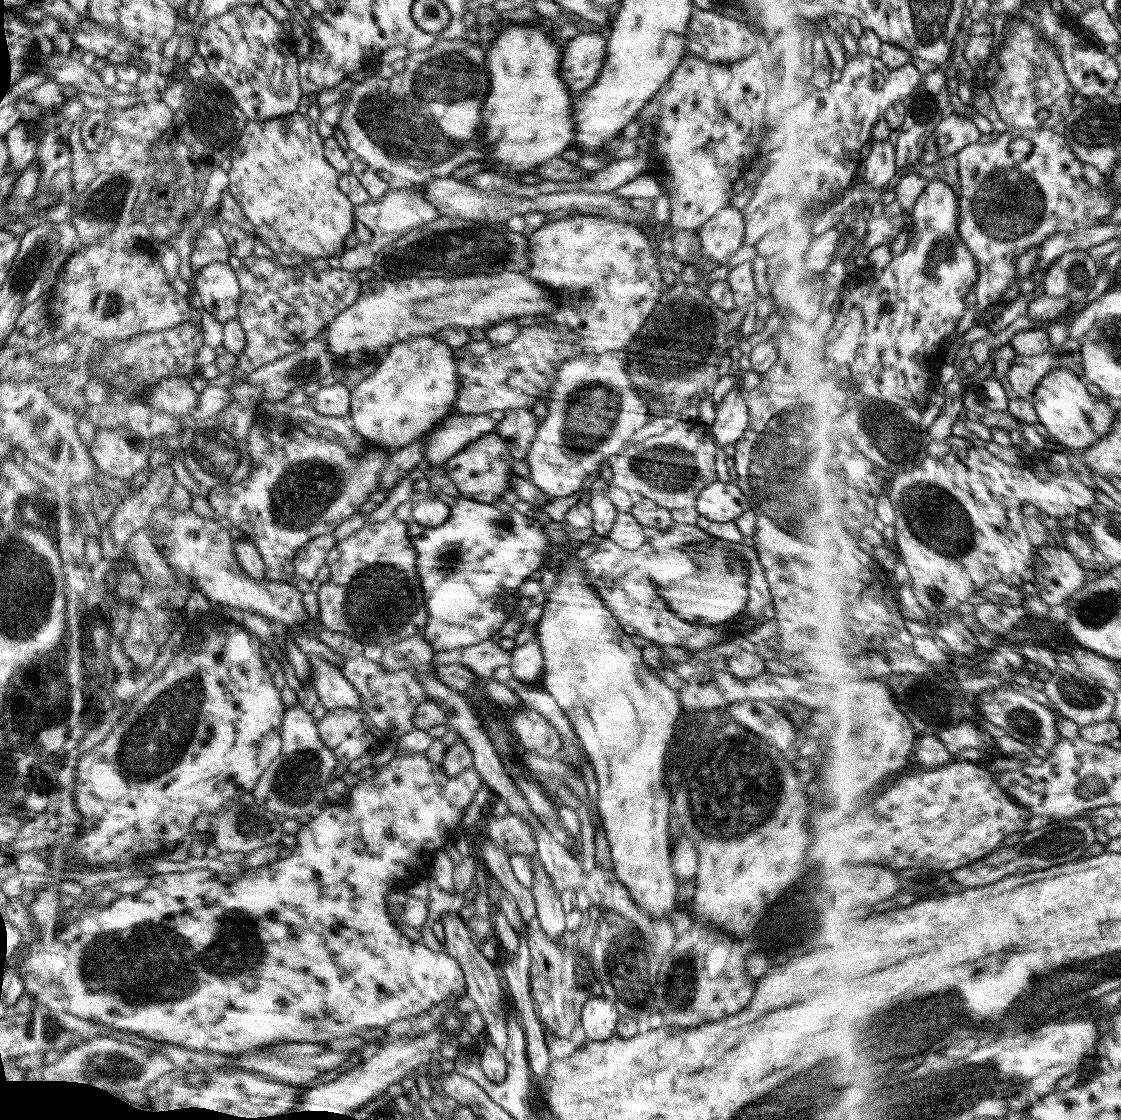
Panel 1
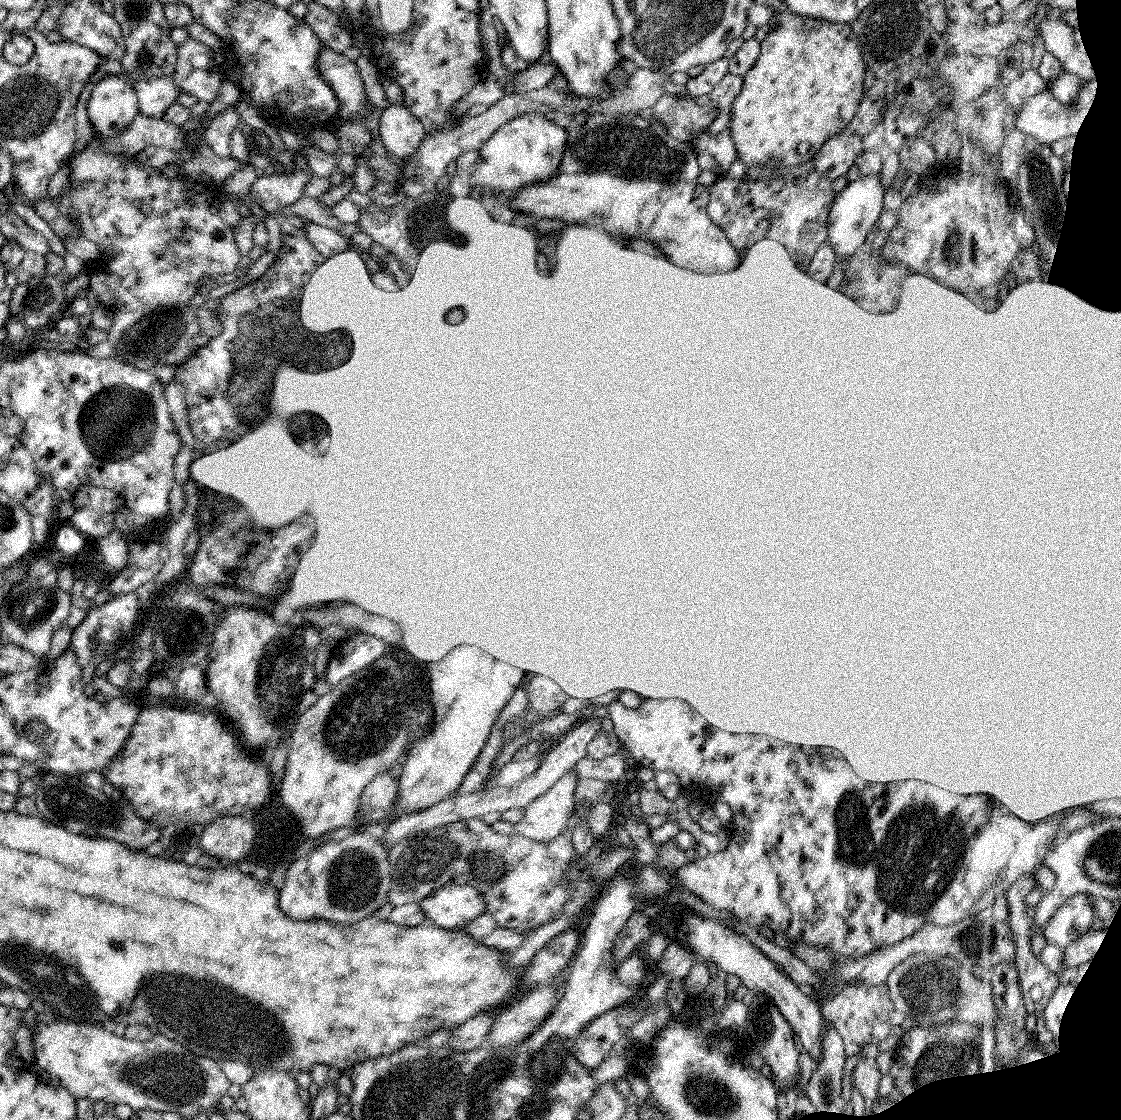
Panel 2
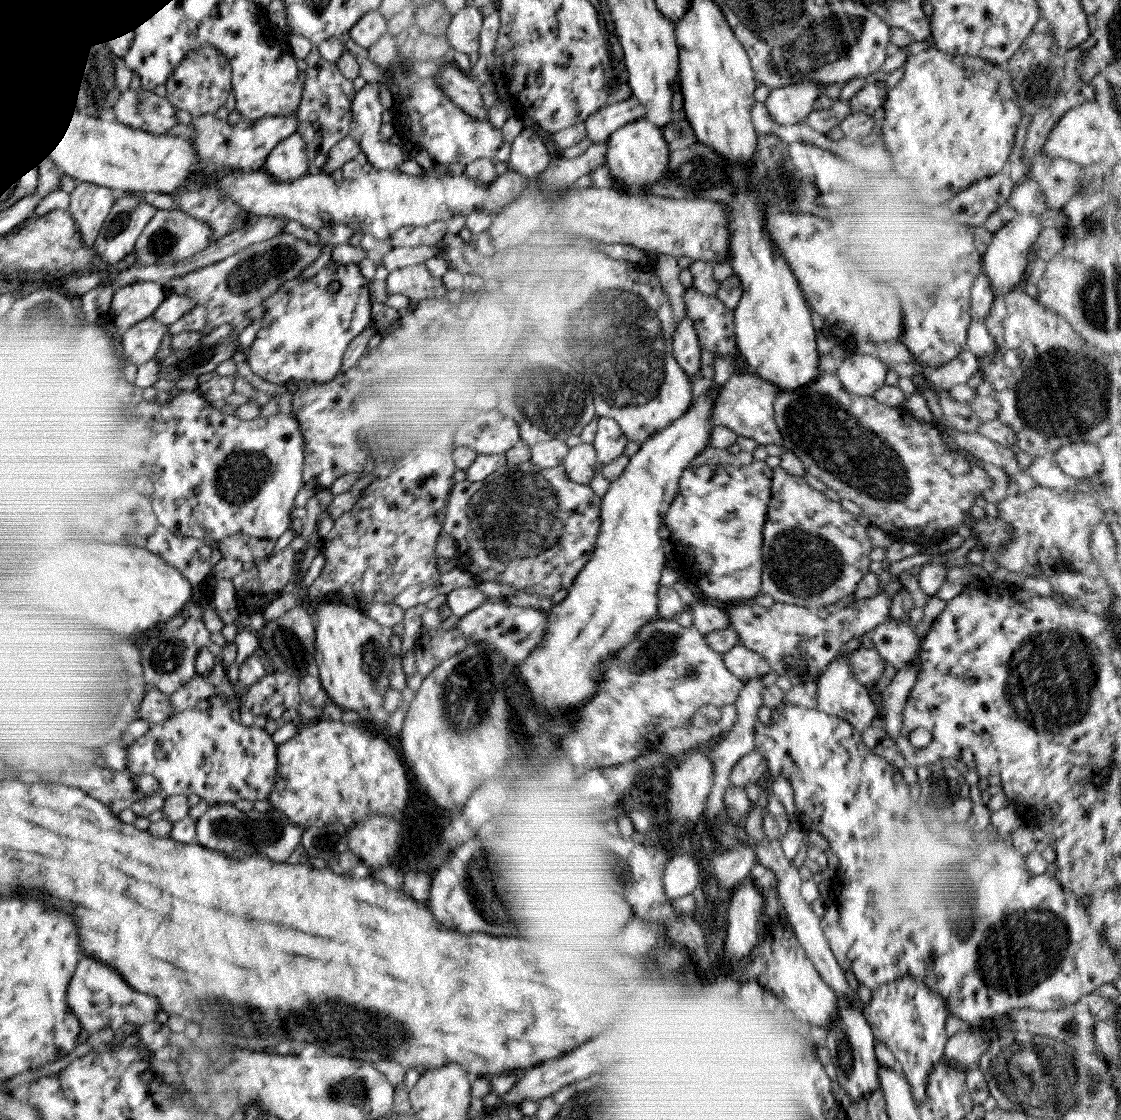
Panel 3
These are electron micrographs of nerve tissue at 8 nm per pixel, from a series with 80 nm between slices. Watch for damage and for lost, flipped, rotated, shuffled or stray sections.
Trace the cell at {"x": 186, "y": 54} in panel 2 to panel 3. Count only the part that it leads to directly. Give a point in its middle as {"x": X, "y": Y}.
{"x": 366, "y": 110}

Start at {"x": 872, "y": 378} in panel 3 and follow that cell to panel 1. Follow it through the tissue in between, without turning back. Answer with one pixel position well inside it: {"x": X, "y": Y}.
{"x": 334, "y": 401}

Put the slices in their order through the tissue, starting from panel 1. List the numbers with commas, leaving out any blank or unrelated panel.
1, 2, 3

